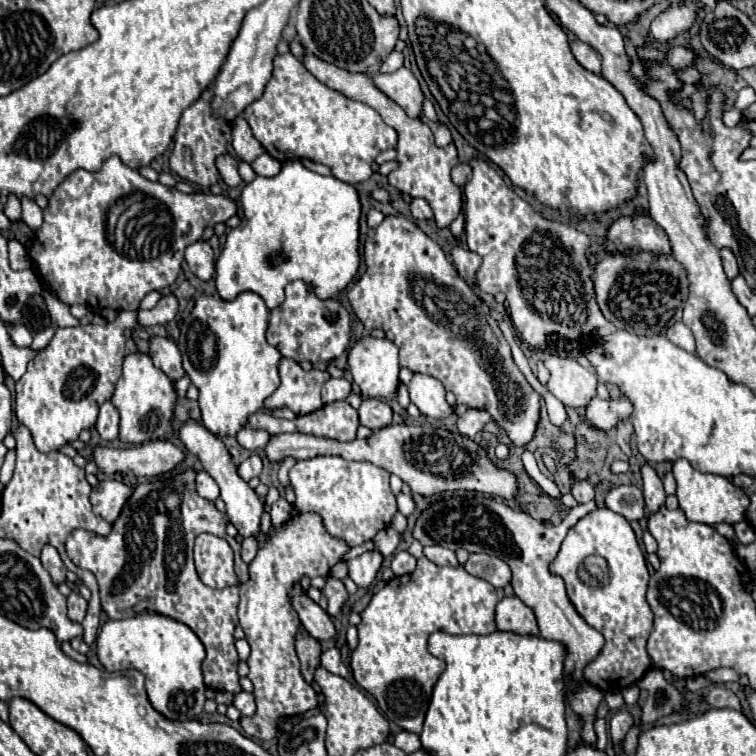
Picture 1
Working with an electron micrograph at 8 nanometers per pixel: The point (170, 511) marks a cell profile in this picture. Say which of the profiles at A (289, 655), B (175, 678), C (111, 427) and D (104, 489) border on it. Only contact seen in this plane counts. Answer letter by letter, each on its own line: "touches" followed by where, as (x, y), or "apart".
A: touches (239, 596)
B: touches (182, 623)
C: apart
D: touches (124, 505)

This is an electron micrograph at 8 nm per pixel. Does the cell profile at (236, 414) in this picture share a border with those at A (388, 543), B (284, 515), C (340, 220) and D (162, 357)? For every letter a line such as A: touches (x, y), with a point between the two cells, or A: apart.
A: apart
B: apart
C: touches (243, 291)
D: touches (181, 357)

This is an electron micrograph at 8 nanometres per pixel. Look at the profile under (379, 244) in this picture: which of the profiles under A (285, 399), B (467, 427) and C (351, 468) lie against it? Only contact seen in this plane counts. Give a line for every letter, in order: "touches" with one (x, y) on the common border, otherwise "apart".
A: apart
B: touches (481, 408)
C: apart

